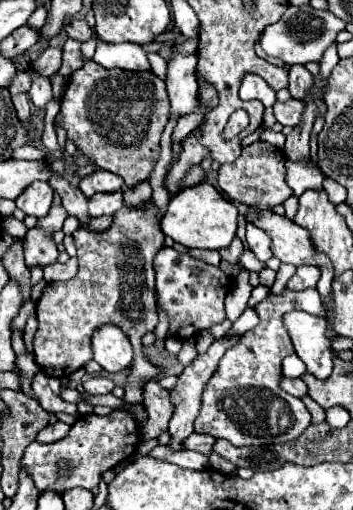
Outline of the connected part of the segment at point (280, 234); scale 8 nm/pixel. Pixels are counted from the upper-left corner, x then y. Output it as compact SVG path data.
M252 208L256 212L256 220L252 224L260 226L270 236L270 248L280 262L294 266L320 266L320 262L324 262L324 258L316 258L316 252L312 250L312 242L308 242L308 232L304 228L300 228L290 218L276 214L272 208Z

